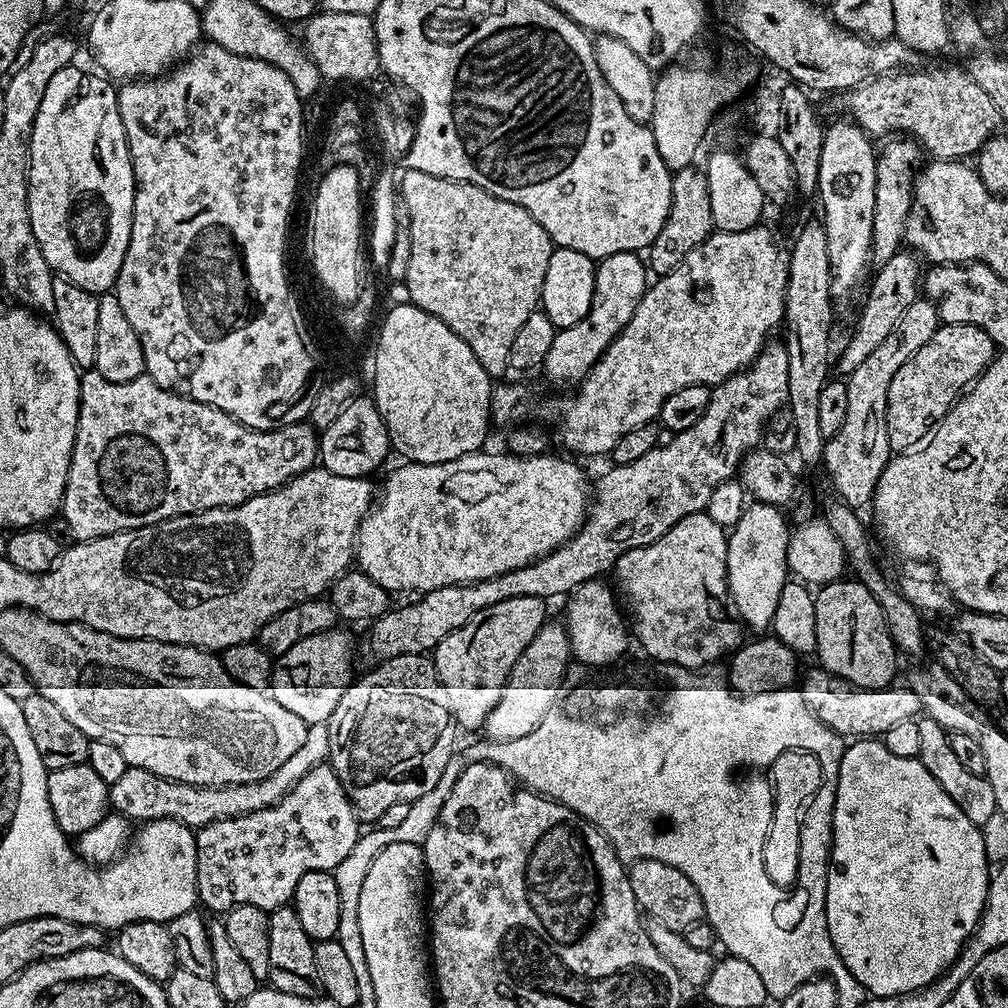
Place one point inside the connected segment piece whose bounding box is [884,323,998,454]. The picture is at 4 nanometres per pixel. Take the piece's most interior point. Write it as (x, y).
(929, 383)

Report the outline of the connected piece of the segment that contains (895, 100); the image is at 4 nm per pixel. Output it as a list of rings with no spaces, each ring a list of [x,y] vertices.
[[[963,67],[960,68],[932,68],[929,72],[921,70],[901,70],[887,76],[878,76],[859,84],[848,92],[839,93],[840,108],[845,117],[851,119],[860,129],[868,133],[869,137],[887,137],[889,134],[903,134],[920,145],[925,153],[929,152],[932,160],[963,161],[964,156],[975,157],[980,147],[992,136],[997,135],[998,126],[1002,121],[994,102],[990,102],[986,90],[974,82],[974,78]]]

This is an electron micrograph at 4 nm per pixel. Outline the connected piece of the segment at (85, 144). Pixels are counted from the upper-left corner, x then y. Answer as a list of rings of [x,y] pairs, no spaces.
[[[76,67],[58,70],[58,74],[50,78],[42,106],[38,106],[28,146],[30,226],[46,262],[57,277],[74,282],[74,286],[82,286],[82,290],[103,294],[115,289],[130,246],[136,179],[128,153],[126,130],[122,126],[122,114],[118,114],[117,89],[113,81],[95,71],[83,72]]]

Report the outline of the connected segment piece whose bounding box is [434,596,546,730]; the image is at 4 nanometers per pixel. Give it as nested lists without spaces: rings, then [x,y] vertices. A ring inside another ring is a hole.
[[[533,596],[506,598],[474,614],[466,626],[442,638],[435,648],[436,673],[442,686],[446,686],[446,699],[450,702],[452,717],[461,729],[483,729],[490,710],[494,710],[502,698],[512,667],[546,623],[544,608],[545,601]]]

